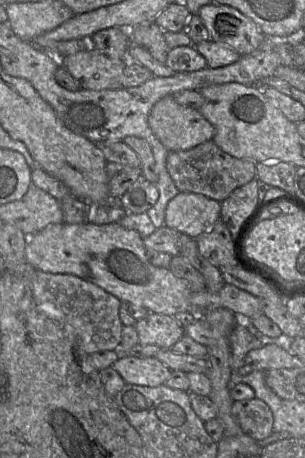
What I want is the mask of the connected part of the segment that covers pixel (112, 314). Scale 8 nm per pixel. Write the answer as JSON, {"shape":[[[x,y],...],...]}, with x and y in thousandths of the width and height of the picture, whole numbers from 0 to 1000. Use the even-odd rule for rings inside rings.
{"shape":[[[115,592],[102,622],[108,655],[125,672],[161,692],[180,692],[190,701],[210,701],[243,723],[243,731],[256,736],[272,764],[285,773],[393,760],[397,718],[407,710],[390,697],[397,659],[380,648],[344,638],[311,620],[230,598],[167,598]]]}

